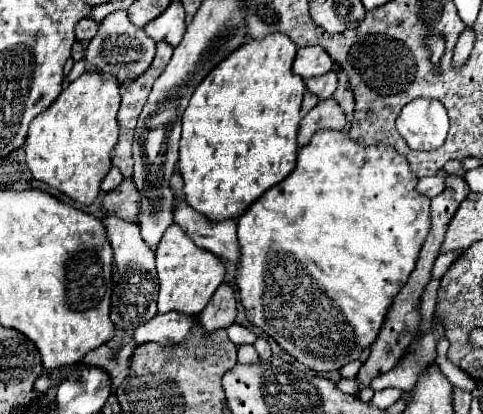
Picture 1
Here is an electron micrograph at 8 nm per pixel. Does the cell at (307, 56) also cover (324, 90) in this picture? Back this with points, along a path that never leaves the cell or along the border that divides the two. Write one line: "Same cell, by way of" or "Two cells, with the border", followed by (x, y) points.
Two cells, with the border (305, 80), (311, 79), (312, 77), (320, 77), (320, 75), (325, 75), (326, 73), (328, 73), (328, 71), (333, 70)

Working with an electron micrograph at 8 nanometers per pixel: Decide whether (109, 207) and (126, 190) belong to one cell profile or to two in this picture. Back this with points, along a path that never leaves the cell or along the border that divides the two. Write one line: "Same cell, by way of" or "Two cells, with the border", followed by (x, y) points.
Same cell, by way of (118, 200)

